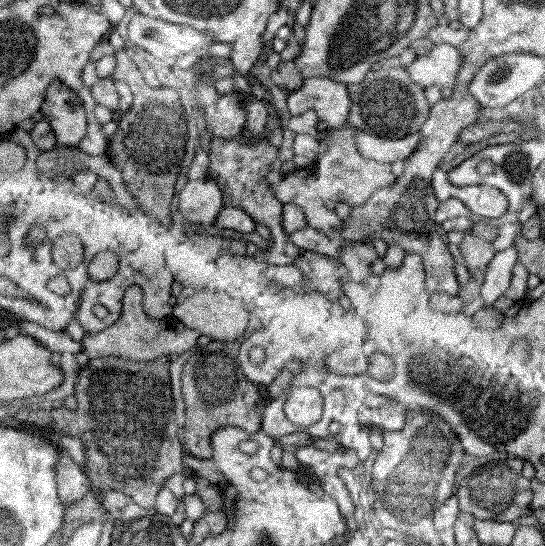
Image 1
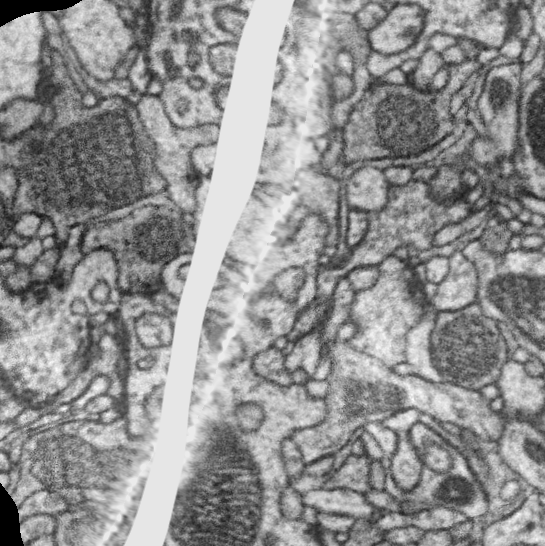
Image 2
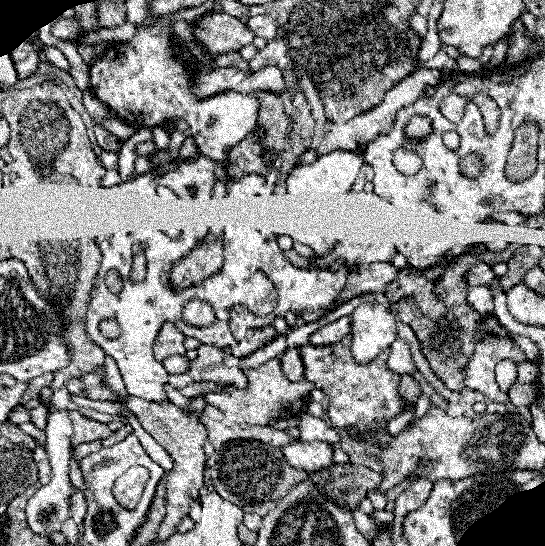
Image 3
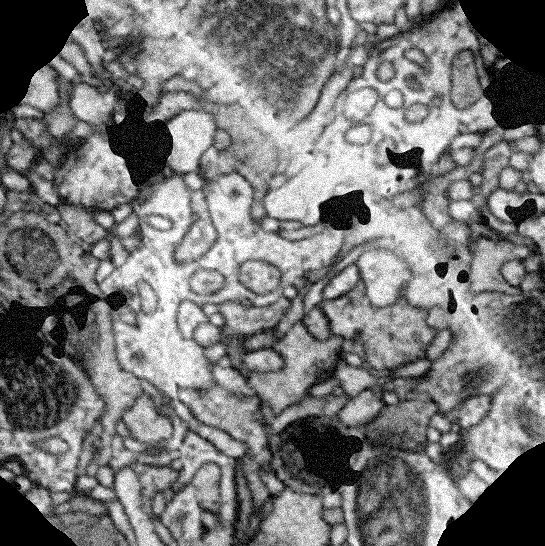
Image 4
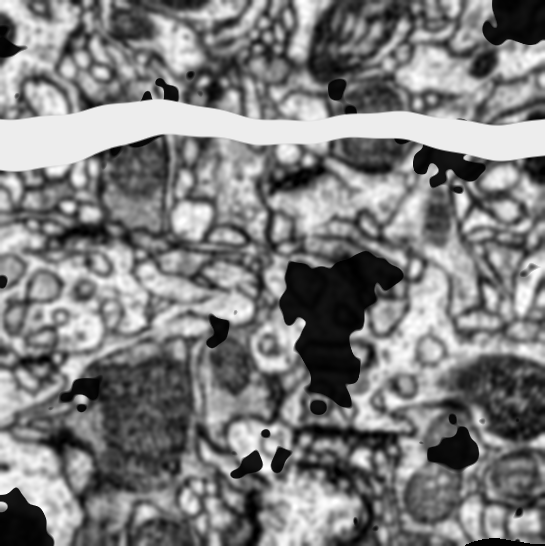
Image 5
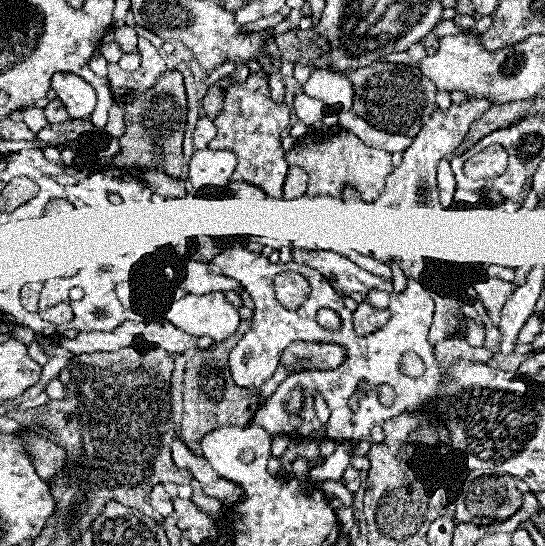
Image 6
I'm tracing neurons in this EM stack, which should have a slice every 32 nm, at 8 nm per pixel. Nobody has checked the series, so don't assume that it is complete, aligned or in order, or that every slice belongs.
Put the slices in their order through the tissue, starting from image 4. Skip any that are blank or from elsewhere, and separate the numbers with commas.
4, 3, 6, 5, 2, 1

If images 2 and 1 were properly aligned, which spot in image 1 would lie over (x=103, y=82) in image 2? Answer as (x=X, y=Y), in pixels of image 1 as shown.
(x=57, y=380)

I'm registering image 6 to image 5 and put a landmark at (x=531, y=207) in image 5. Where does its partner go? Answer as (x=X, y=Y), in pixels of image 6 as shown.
(x=517, y=196)

